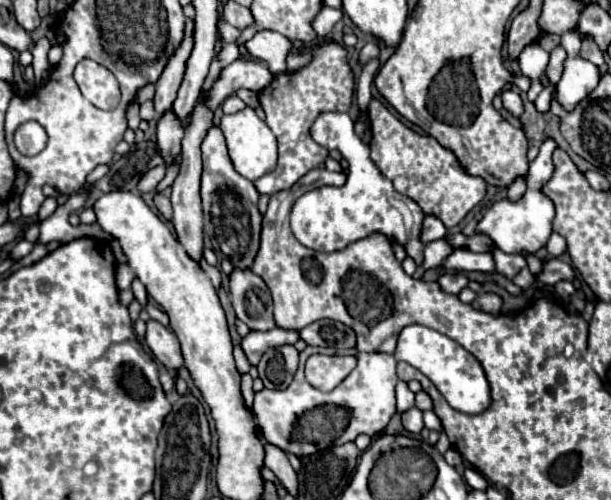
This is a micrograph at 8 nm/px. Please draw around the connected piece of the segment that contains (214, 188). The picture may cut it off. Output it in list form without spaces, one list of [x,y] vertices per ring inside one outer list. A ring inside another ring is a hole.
[[[210,128],[202,142],[202,208],[204,208],[204,232],[212,242],[212,248],[220,260],[230,260],[234,268],[246,270],[252,266],[260,248],[262,214],[258,210],[256,186],[240,176],[228,156],[228,148],[220,128]]]

